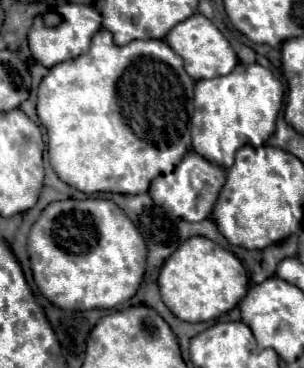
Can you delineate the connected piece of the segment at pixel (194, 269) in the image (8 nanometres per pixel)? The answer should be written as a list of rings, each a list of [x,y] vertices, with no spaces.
[[[190,237],[162,265],[158,287],[162,301],[178,319],[198,323],[216,319],[234,309],[248,291],[248,275],[234,253],[222,249],[206,237]]]

